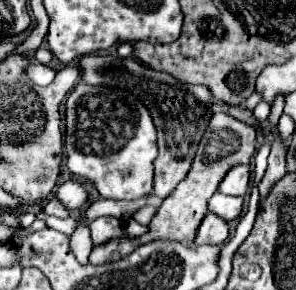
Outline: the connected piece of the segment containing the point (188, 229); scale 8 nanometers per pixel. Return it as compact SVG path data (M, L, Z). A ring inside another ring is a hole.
M218 112L212 116L208 130L204 134L204 138L200 140L196 158L192 162L190 172L186 174L186 178L174 188L174 192L162 200L162 204L158 206L152 222L148 224L148 232L126 240L126 238L112 238L104 244L98 244L92 248L90 254L90 262L92 264L104 264L106 260L120 260L122 256L134 252L136 248L154 242L154 240L172 240L172 242L186 242L188 246L194 246L194 238L198 232L198 226L202 224L204 216L208 214L208 200L212 198L212 194L218 190L218 184L222 182L222 176L226 176L226 172L238 164L248 164L252 154L256 150L256 130L224 112Z

